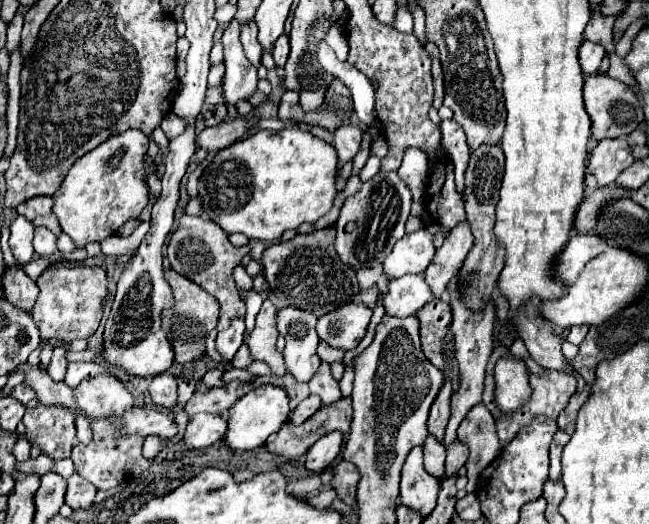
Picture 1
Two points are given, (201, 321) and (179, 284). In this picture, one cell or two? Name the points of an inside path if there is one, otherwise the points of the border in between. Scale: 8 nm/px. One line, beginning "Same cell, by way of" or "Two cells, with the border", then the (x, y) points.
Same cell, by way of (190, 301)

